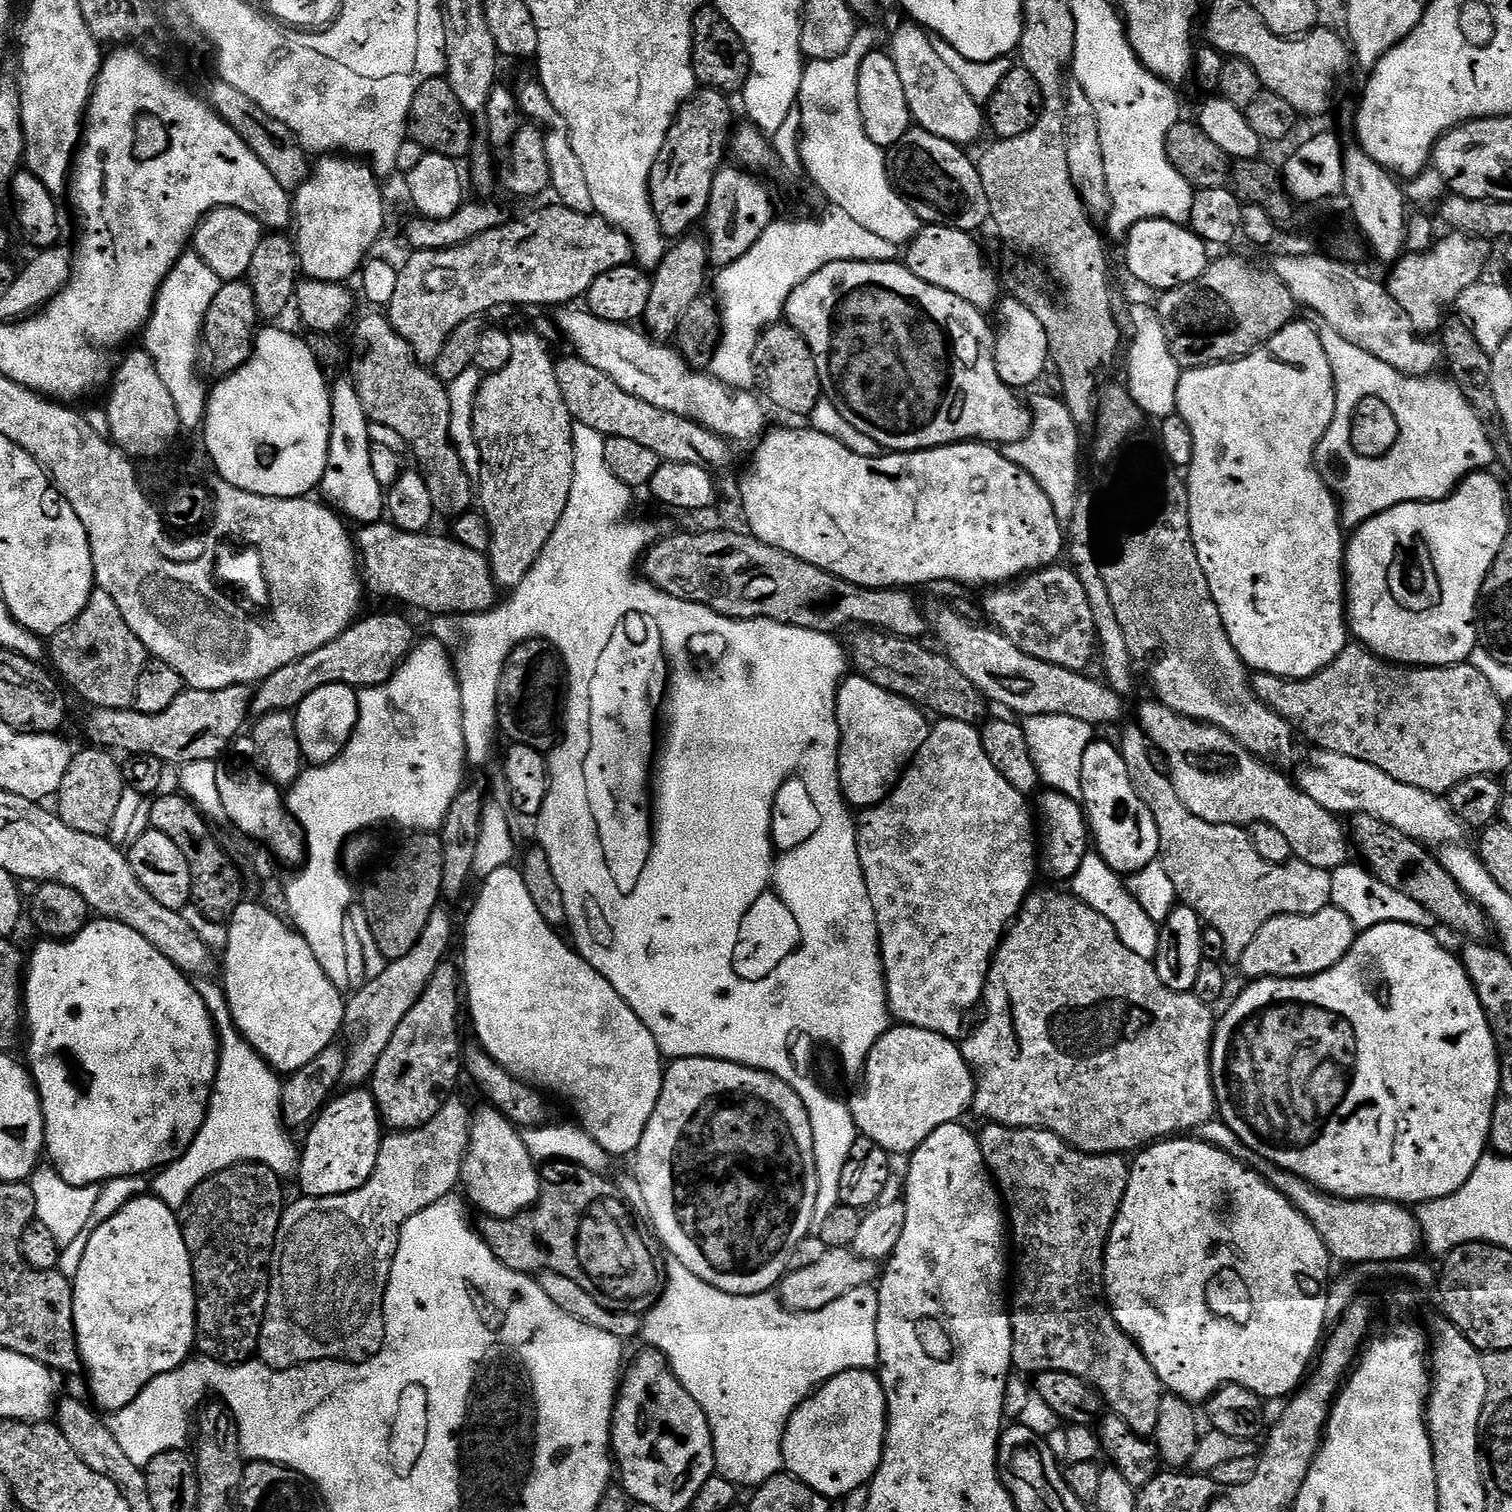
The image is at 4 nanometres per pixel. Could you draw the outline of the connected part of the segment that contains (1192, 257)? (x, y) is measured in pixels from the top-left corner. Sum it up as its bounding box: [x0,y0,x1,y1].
[1124,220,1209,294]

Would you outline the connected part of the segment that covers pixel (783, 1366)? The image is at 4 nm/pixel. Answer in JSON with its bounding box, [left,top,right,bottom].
[642,1258,878,1490]

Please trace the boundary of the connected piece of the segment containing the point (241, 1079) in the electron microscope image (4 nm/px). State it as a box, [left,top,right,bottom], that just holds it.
[152,976,299,1212]

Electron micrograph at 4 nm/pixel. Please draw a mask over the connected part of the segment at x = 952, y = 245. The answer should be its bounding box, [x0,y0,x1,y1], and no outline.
[904,224,1000,313]

